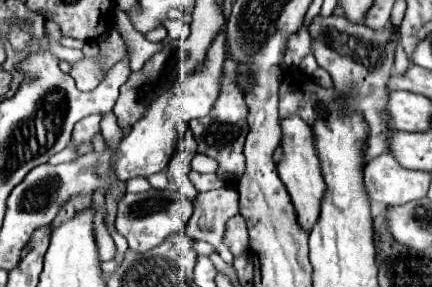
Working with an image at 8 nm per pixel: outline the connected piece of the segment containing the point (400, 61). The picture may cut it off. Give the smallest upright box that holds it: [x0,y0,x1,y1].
[394,41,410,73]

